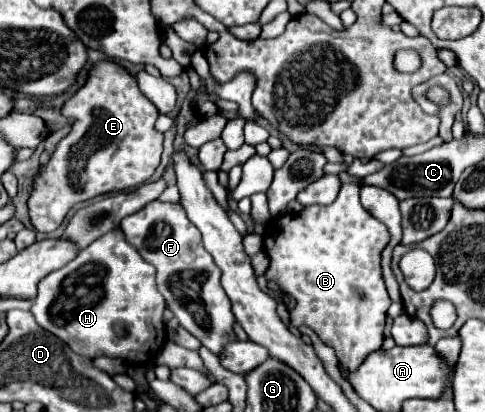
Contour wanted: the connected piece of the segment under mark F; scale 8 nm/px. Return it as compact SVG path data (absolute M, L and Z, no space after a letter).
M154 200L132 216L126 216L124 222L120 222L120 228L124 230L128 242L140 252L140 256L156 268L158 290L164 296L166 306L178 318L180 326L184 326L216 356L228 342L236 340L232 328L236 318L220 284L220 268L204 250L200 230L190 222L180 202Z

